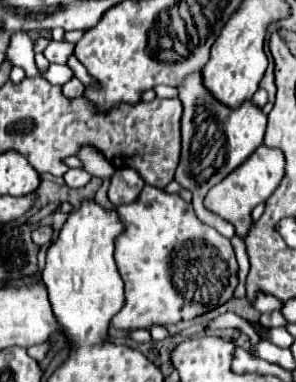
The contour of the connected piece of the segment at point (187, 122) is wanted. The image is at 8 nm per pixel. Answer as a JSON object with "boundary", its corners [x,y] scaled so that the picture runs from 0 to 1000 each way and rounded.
{"boundary":[[[679,181],[645,191],[645,202],[625,202],[618,223],[598,223],[598,238],[618,270],[618,312],[611,312],[618,395],[611,395],[611,427],[591,453],[591,474],[652,505],[652,537],[666,568],[699,589],[726,594],[747,615],[780,626],[794,615],[787,589],[774,579],[753,579],[740,563],[699,552],[686,537],[686,516],[720,484],[753,474],[889,374],[902,301],[848,264],[828,264],[821,275],[807,275],[807,285],[767,285],[767,275],[740,275],[740,264],[726,264],[726,254],[713,254],[713,243],[686,233]]]}

